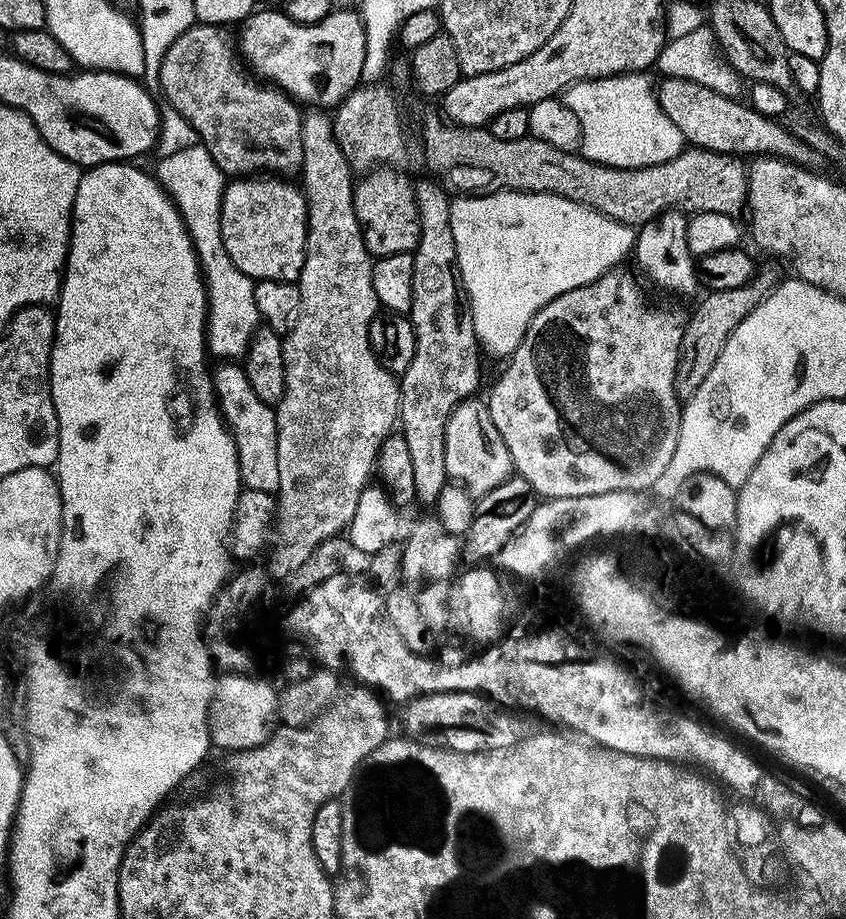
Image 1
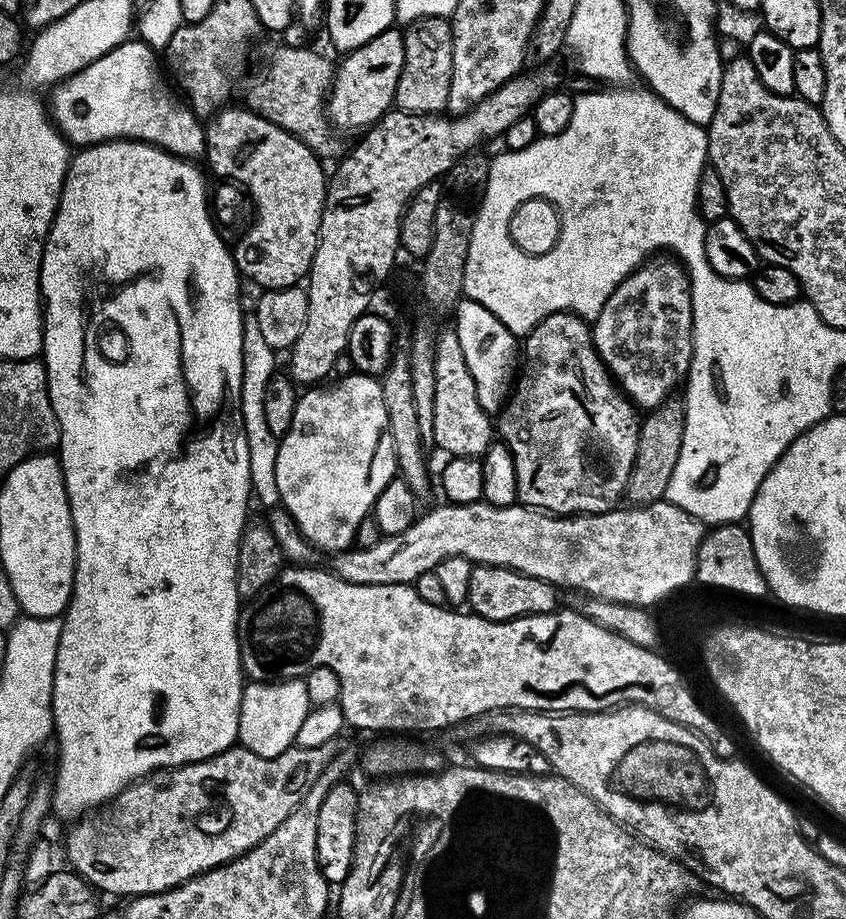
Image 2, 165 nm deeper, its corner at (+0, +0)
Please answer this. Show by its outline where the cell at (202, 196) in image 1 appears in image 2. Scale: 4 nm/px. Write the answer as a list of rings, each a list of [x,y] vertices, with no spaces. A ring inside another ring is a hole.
[[[254,318],[244,321],[242,330],[242,386],[238,401],[238,420],[244,426],[246,442],[250,446],[250,478],[255,499],[260,499],[268,507],[275,509],[280,504],[278,482],[274,478],[274,470],[278,466],[278,446],[280,441],[274,434],[270,434],[270,426],[266,426],[264,403],[266,402],[266,386],[270,378],[277,371],[277,349],[267,344],[264,335]]]

